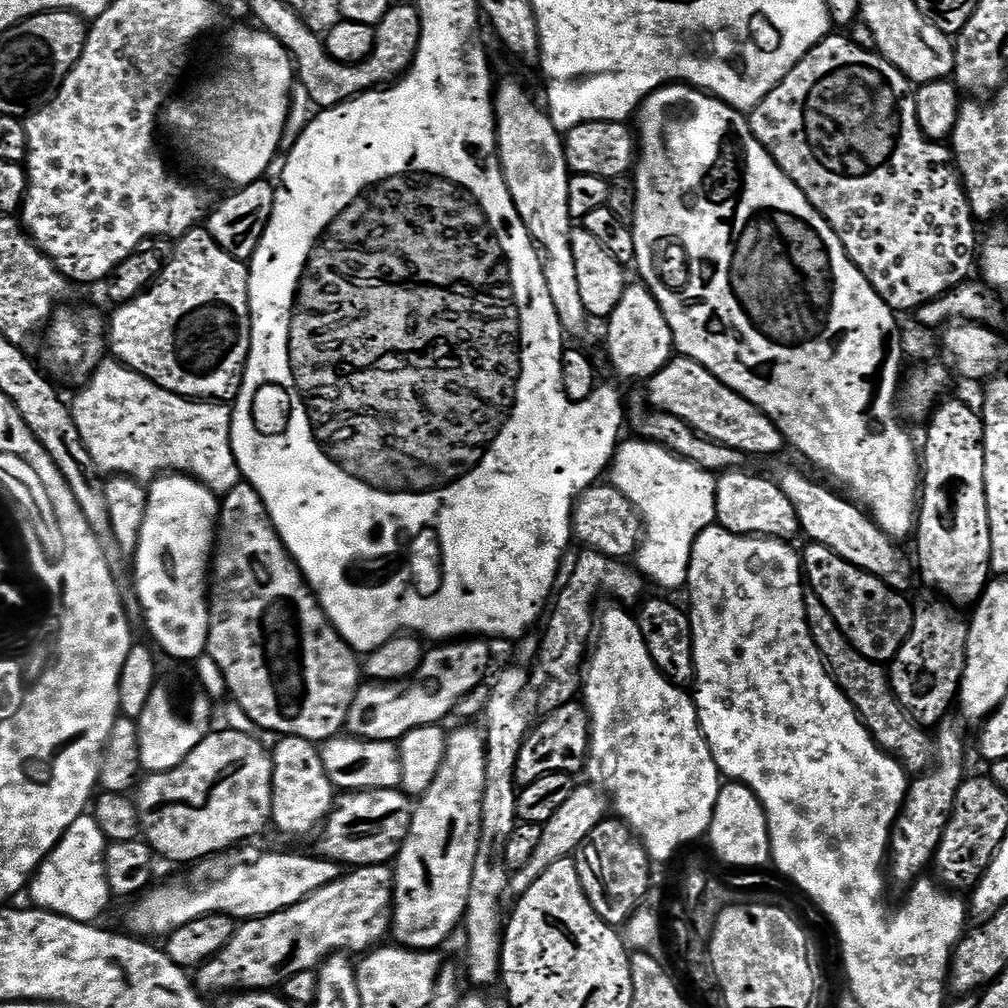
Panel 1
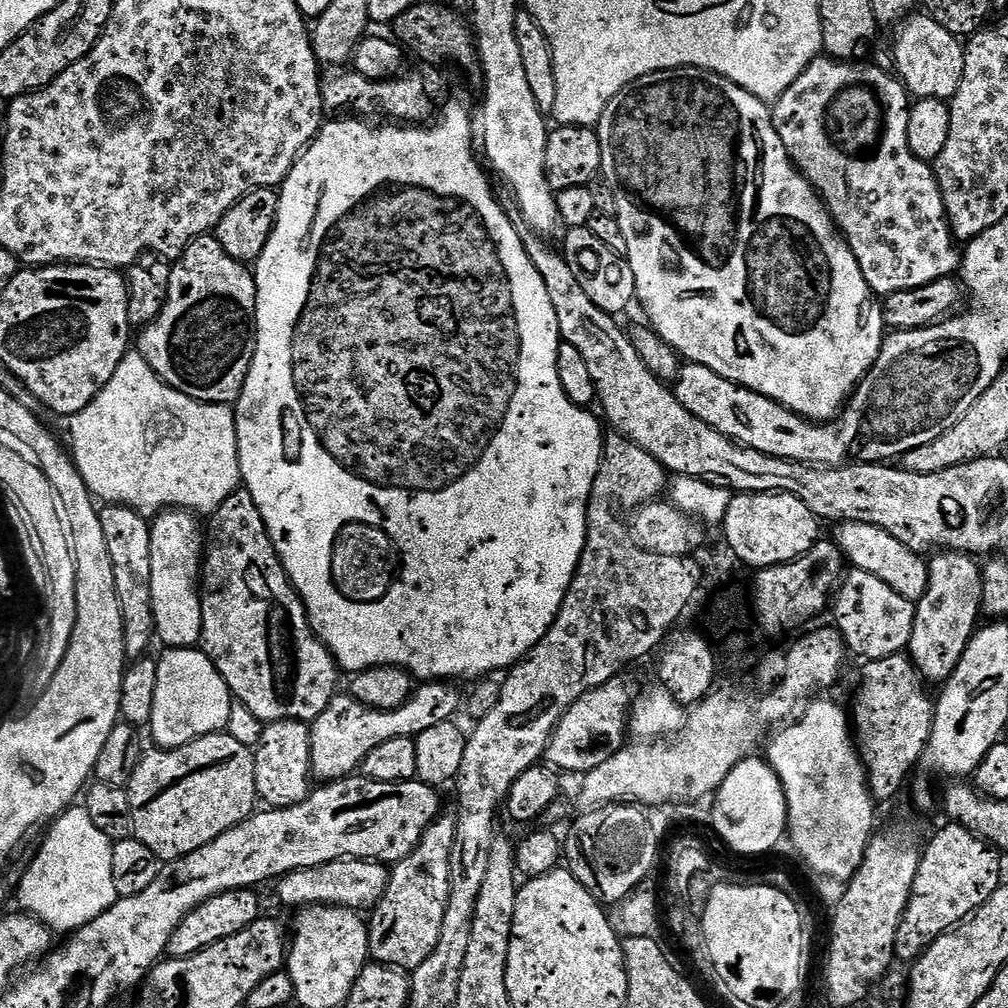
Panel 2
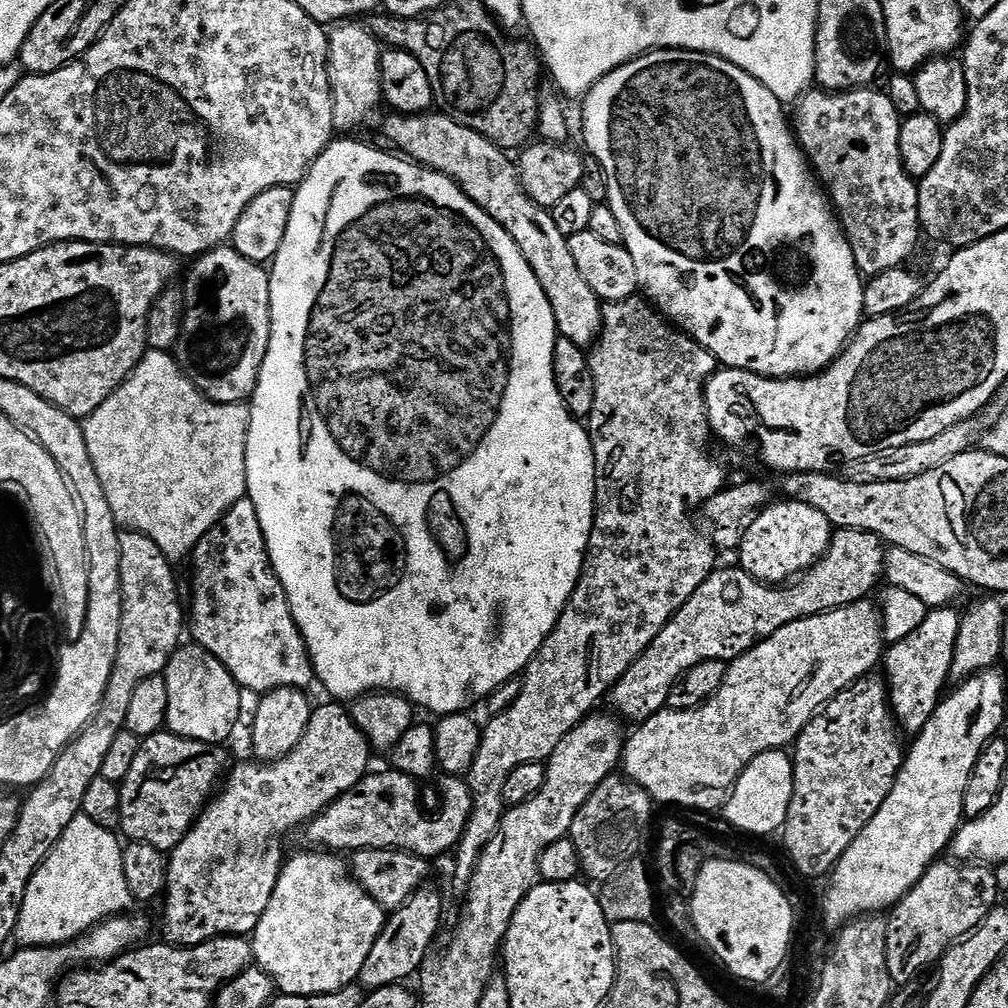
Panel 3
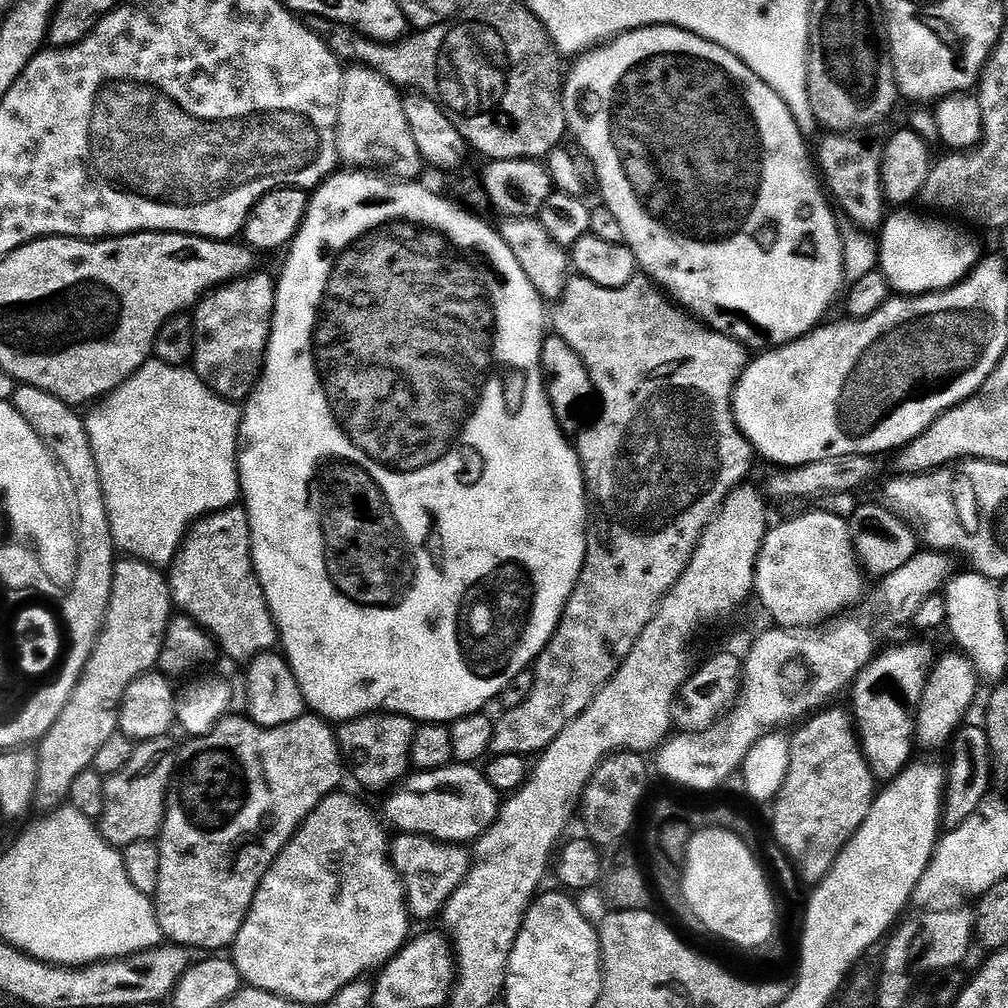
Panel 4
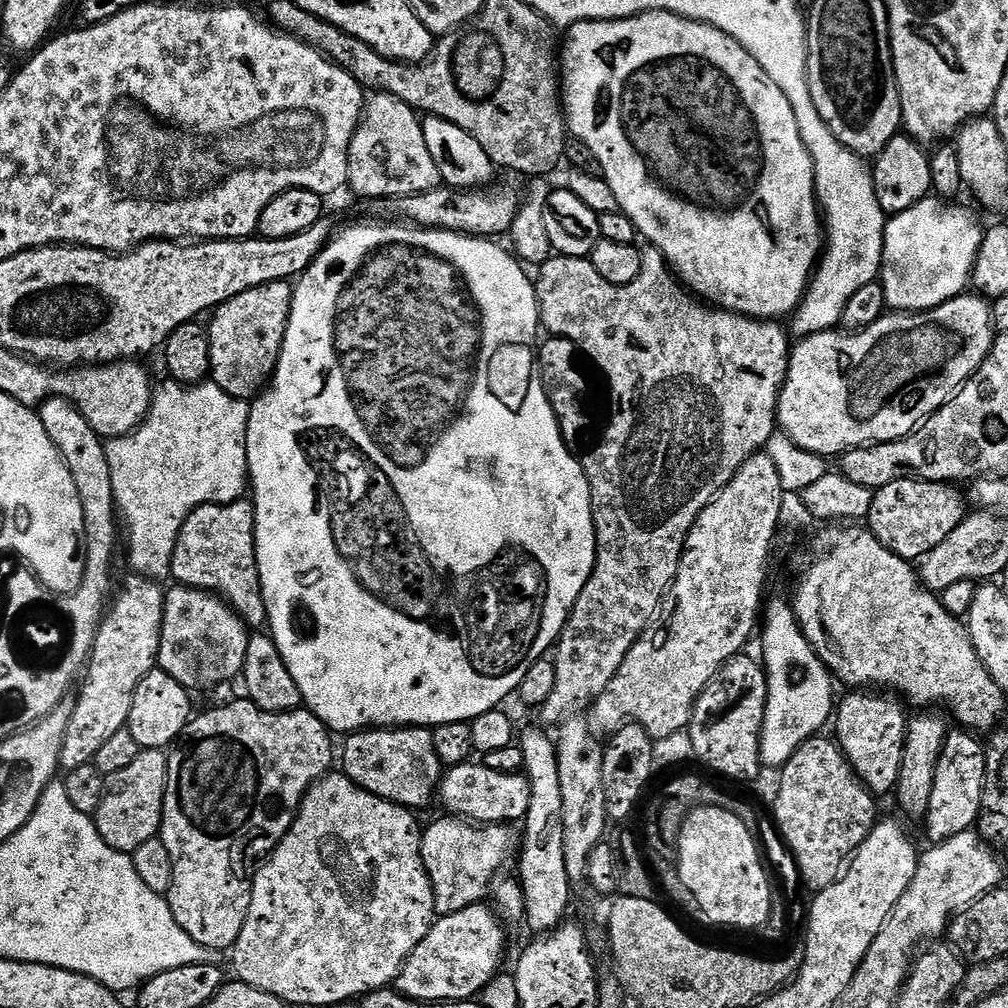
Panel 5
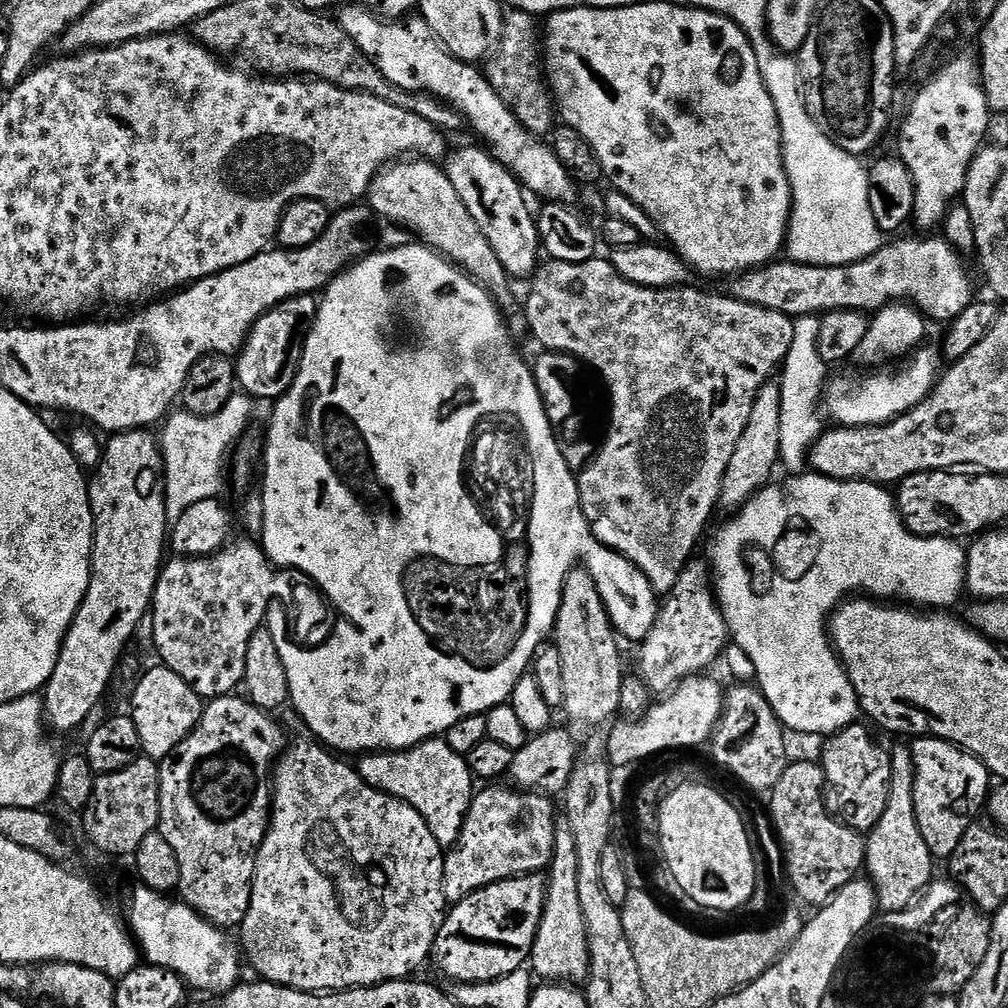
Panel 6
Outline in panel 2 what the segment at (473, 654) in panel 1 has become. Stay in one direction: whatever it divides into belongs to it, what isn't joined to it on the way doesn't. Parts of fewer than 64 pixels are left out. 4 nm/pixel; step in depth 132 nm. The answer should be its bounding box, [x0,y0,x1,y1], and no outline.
[310,682,462,782]

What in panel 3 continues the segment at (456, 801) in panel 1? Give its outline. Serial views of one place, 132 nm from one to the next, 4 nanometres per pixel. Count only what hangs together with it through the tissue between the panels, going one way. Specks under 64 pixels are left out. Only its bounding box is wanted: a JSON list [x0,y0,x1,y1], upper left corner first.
[358,887,444,990]

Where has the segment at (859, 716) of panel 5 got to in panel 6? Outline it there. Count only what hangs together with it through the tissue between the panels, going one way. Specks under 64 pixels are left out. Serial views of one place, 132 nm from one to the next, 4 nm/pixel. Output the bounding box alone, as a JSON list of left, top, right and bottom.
[822,722,892,834]

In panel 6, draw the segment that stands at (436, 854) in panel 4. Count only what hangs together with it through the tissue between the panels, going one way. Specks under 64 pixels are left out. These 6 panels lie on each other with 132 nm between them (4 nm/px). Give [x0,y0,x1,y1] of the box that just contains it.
[444,786,558,902]

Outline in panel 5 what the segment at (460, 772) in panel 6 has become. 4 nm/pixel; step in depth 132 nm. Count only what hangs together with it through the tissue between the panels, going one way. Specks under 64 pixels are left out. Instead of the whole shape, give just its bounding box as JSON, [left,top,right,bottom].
[338,728,442,808]

